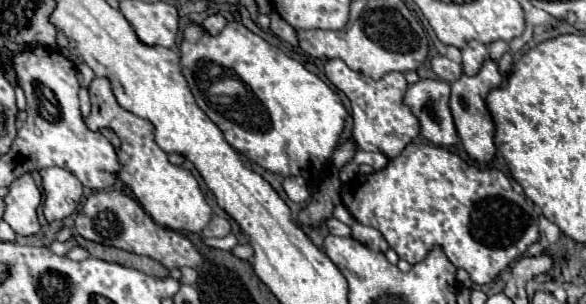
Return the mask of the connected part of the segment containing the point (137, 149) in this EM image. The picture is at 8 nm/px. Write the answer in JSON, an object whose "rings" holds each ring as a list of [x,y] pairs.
{"rings":[[[95,78],[89,86],[89,96],[91,116],[87,118],[87,126],[93,132],[109,128],[121,140],[121,148],[117,150],[121,170],[115,176],[133,190],[137,202],[157,224],[167,226],[175,232],[201,232],[211,220],[211,206],[203,198],[195,176],[167,160],[167,154],[153,140],[151,124],[117,104],[107,78]]]}

